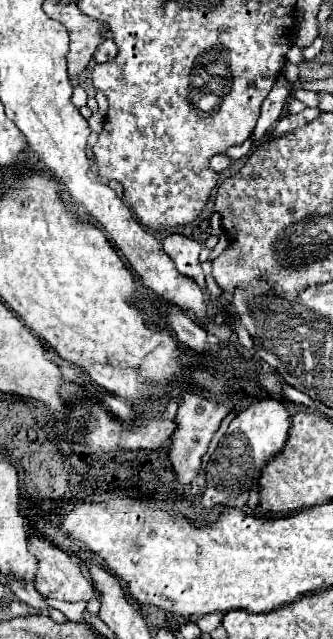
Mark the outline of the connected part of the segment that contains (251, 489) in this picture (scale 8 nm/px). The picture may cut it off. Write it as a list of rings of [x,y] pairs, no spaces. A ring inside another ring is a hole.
[[[276,398],[258,400],[242,410],[228,426],[224,438],[218,442],[206,466],[206,486],[202,506],[230,506],[248,512],[258,512],[260,502],[260,474],[264,466],[284,450],[290,432],[290,414]]]

